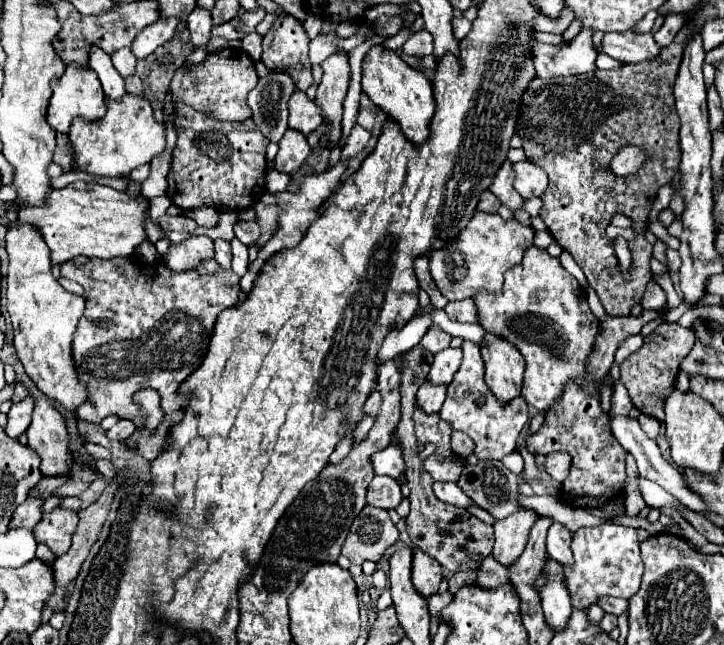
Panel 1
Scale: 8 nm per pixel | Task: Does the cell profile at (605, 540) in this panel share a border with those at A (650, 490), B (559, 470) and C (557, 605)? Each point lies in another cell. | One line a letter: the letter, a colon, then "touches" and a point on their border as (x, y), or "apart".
A: apart
B: apart
C: touches (567, 587)

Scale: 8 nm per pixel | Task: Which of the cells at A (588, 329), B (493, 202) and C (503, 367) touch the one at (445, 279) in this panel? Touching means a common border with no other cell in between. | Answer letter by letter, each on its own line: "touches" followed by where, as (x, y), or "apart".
A: touches (503, 277)
B: touches (486, 212)
C: apart

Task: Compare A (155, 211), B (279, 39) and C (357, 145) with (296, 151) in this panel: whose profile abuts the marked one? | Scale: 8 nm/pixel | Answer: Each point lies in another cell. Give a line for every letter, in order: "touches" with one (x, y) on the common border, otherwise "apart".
A: apart
B: apart
C: apart

